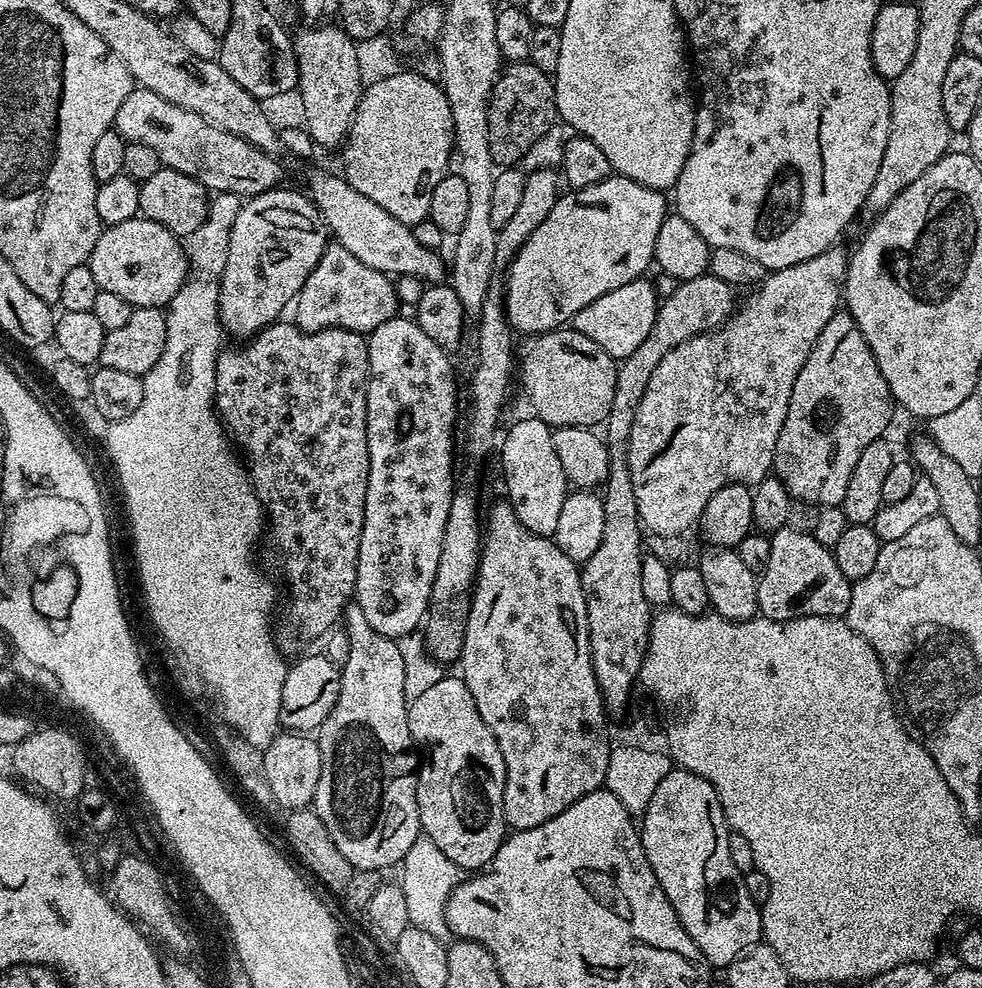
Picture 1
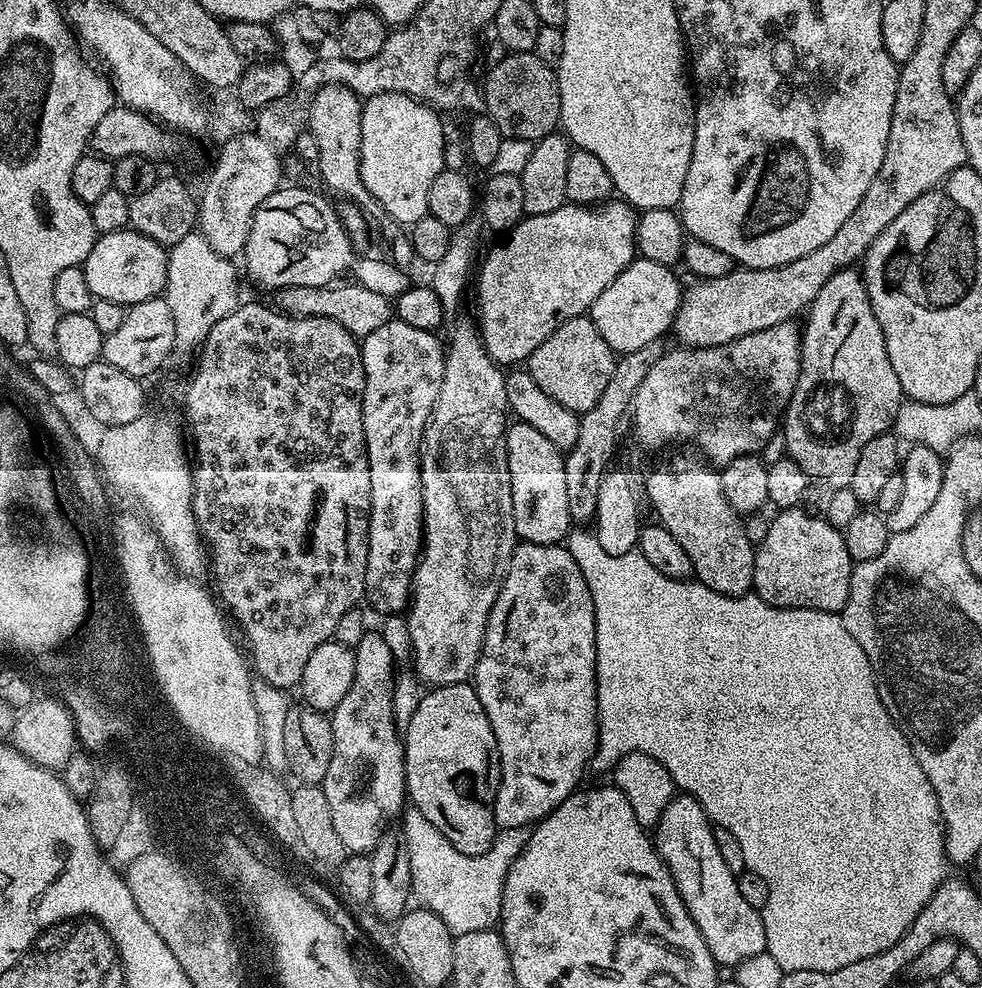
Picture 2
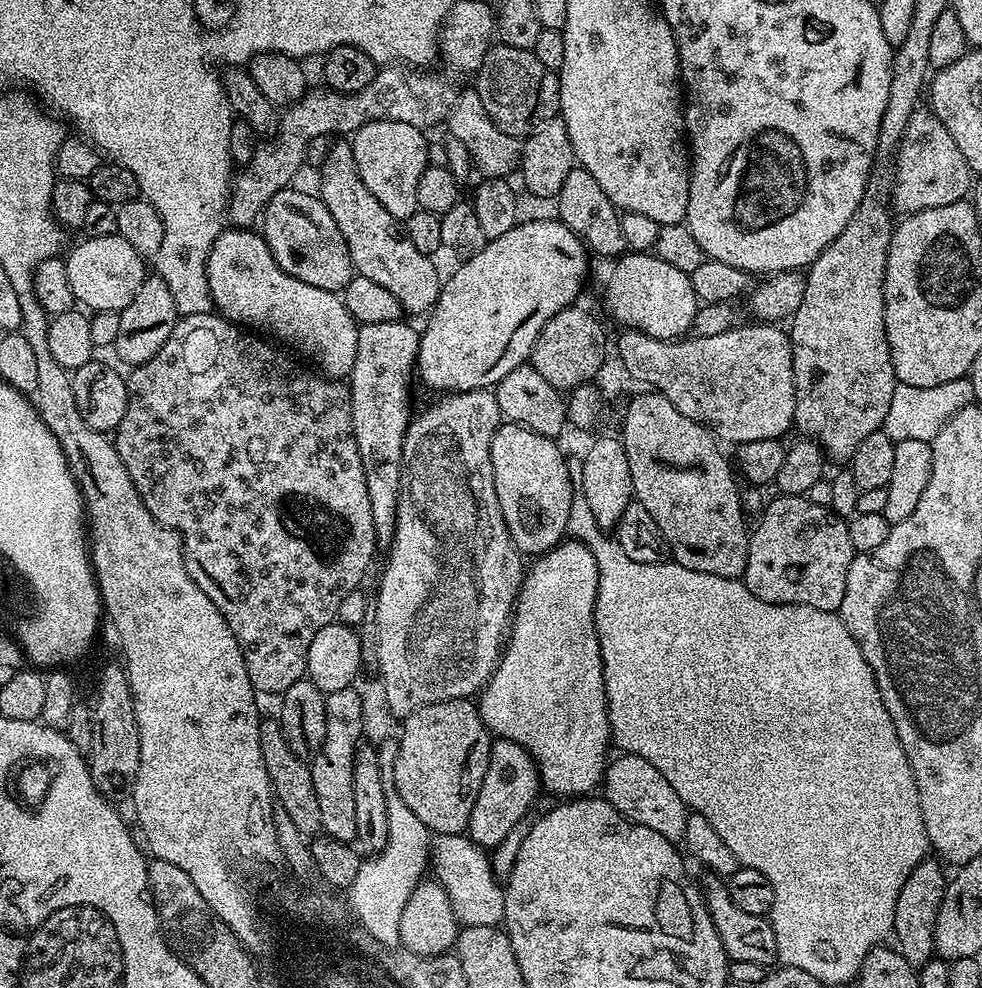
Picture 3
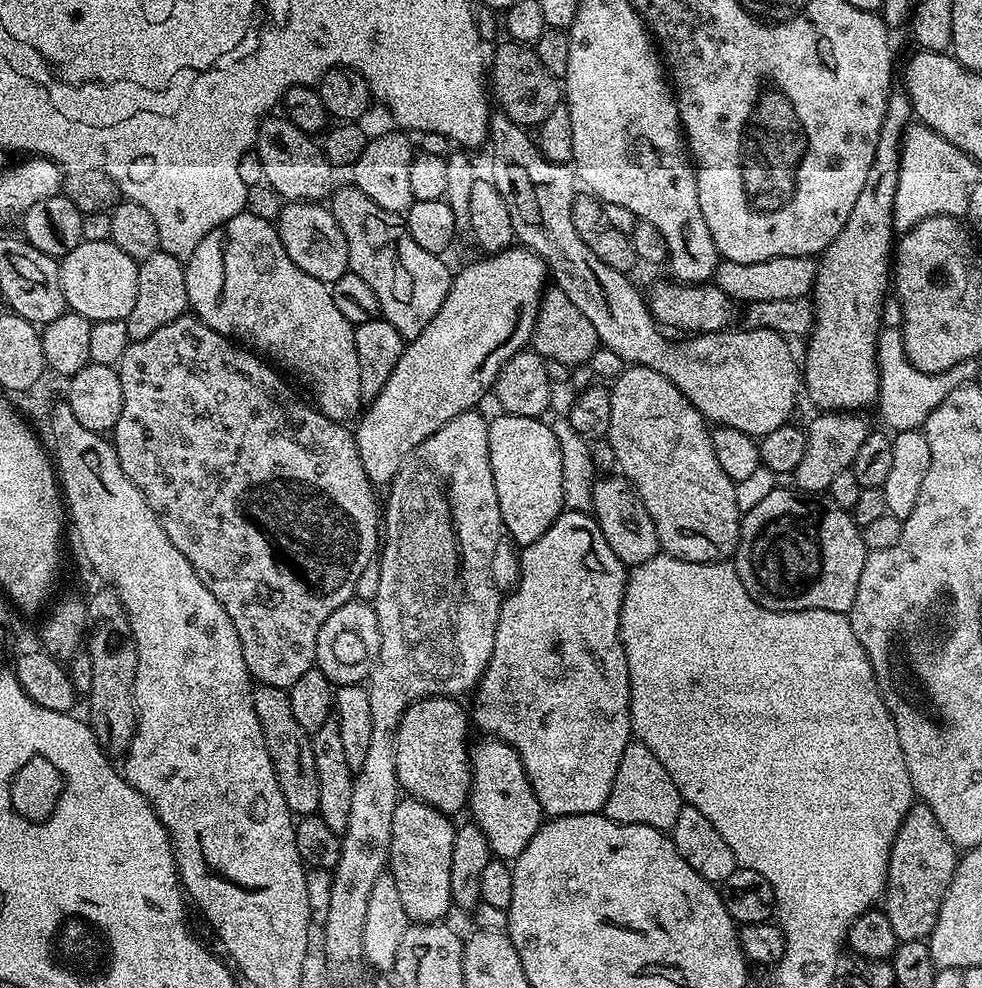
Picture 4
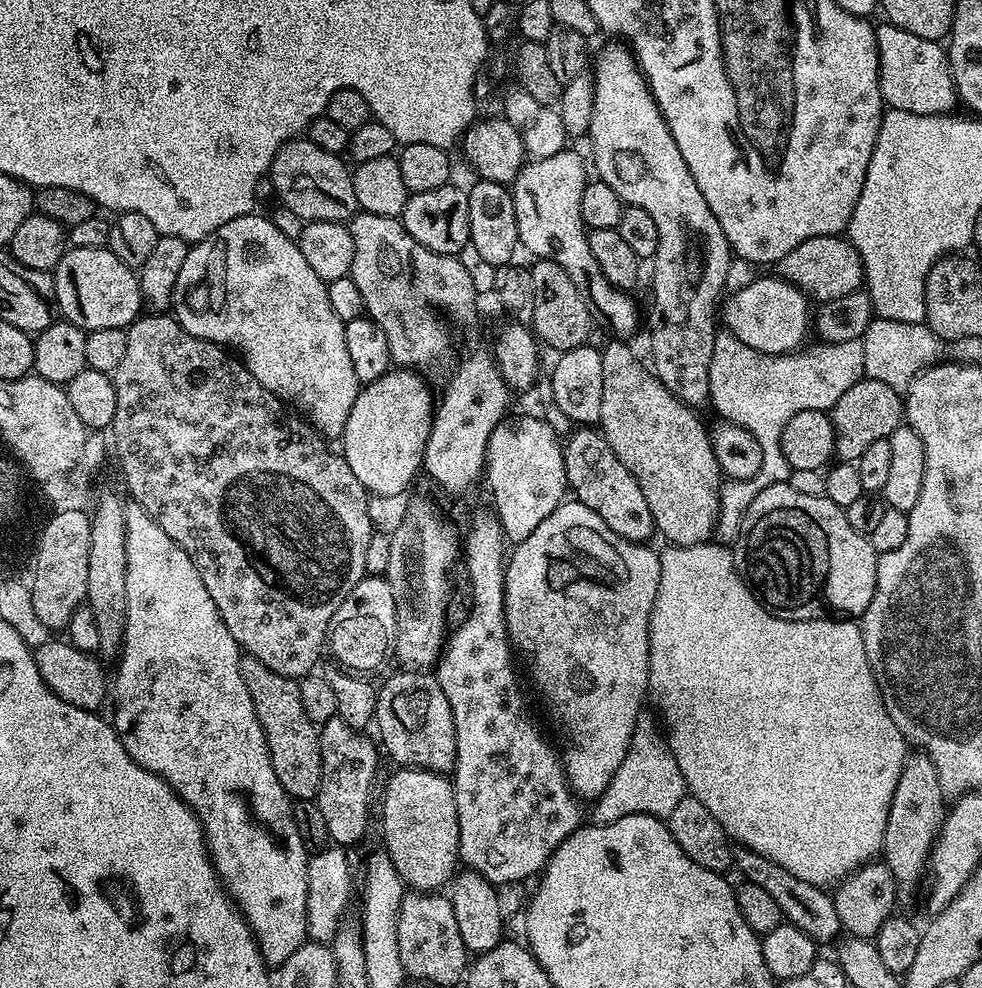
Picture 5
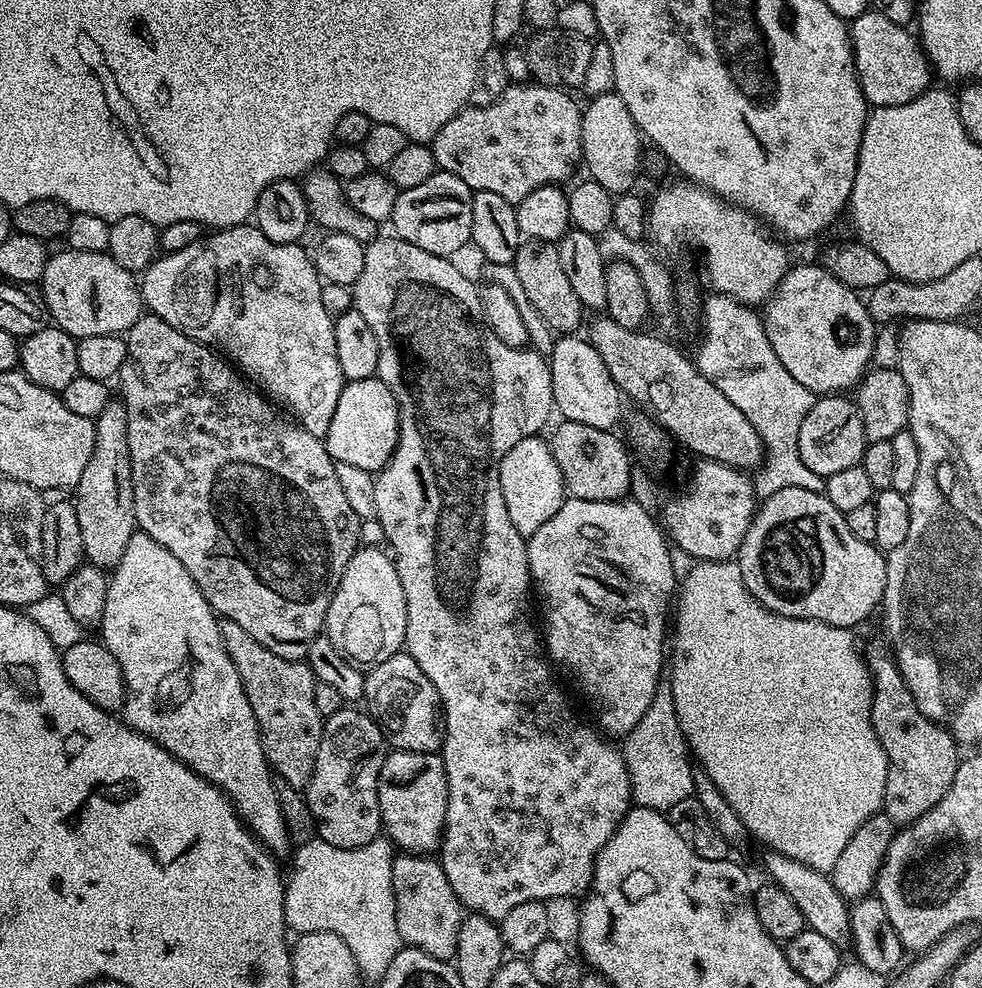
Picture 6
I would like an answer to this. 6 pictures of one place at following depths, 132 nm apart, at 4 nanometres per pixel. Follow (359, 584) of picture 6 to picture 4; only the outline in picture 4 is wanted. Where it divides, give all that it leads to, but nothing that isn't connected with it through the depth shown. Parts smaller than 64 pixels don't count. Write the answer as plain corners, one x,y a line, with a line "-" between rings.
353,598
338,606
338,610
334,610
334,614
330,614
326,622
322,622
322,630
318,630
315,667
326,674
333,686
364,684
371,677
379,652
380,631
375,607
371,603

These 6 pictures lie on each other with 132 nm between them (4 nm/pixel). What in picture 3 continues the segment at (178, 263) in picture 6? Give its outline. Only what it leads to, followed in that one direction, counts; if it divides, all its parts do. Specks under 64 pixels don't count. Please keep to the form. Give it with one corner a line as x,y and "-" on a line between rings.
232,226
214,242
206,262
213,309
233,324
269,332
264,334
277,336
272,338
281,345
289,344
284,346
312,356
315,367
329,378
351,377
354,354
358,352
358,325
346,310
343,299
335,292
318,290
318,286
298,282
298,278
286,274
274,262
274,254
270,254
263,235
252,231
256,230

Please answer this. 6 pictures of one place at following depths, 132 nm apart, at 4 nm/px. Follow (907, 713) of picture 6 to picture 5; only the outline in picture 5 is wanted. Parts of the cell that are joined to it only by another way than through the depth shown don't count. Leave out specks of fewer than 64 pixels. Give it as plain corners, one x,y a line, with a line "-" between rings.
923,754
909,755
902,766
898,786
894,786
882,849
883,863
888,865
901,889
914,887
923,876
925,879
932,847
942,830
945,815
946,797
938,782
938,770
934,762
930,762
930,758

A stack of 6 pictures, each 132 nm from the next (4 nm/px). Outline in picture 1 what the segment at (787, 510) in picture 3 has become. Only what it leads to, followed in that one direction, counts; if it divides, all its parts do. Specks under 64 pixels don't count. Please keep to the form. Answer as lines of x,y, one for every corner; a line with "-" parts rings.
785,526
771,533
768,545
770,562
764,564
764,571
759,573
756,582
759,615
768,620
783,621
807,616
847,617
852,584
842,570
838,570
832,549
822,546
811,531
799,532
792,527

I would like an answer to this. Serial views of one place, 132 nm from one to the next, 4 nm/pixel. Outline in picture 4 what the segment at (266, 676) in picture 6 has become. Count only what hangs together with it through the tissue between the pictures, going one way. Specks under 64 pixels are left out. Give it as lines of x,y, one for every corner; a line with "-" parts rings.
257,683
252,689
252,697
254,698
254,714
258,714
266,750
270,754
270,762
276,771
282,798
286,798
286,806
296,818
317,815
320,811
318,766
314,762
312,738
310,733
302,730
302,726
298,726
294,718
294,710
290,710
290,698
287,691
269,684

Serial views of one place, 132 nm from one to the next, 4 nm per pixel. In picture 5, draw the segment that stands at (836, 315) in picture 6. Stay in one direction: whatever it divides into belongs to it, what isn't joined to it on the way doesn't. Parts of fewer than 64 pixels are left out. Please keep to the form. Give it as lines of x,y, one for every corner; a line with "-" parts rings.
760,274
754,282
750,282
750,286
742,286
723,301
722,324
734,334
734,338
746,342
746,346
754,350
771,356
787,356
803,345
800,343
807,338
808,332
810,336
808,304
810,300
805,292
788,280
776,274

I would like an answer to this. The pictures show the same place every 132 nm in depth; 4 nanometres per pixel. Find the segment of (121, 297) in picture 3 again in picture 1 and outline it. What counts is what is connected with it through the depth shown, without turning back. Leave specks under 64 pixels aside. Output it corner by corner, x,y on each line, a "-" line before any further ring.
141,215
134,217
130,222
107,225
100,233
87,266
94,270
94,279
97,280
100,291
119,294
126,298
126,302
130,302
133,308
164,308
174,298
174,294
178,294
178,290
190,276
190,265
184,253
181,237
166,230
166,226
147,220

